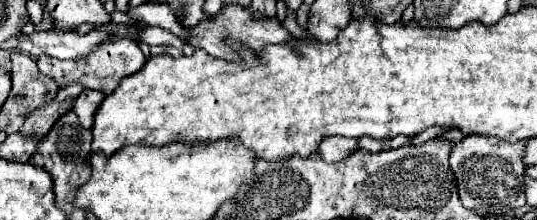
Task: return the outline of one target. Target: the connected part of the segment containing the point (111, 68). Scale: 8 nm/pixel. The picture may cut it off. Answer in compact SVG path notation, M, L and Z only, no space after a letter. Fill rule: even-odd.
M121 39L121 41L107 41L105 45L101 45L101 49L97 49L97 53L91 53L89 57L83 57L83 59L61 61L61 59L53 59L53 57L39 57L37 65L39 65L41 73L51 77L59 87L67 87L75 81L83 87L111 93L123 77L133 75L135 71L139 71L145 65L145 55L135 41Z

